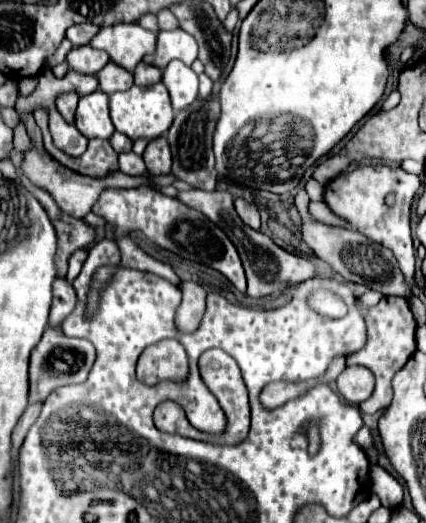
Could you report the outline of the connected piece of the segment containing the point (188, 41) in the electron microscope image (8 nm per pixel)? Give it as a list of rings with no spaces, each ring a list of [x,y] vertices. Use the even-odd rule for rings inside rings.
[[[183,29],[159,31],[157,51],[153,55],[147,55],[143,61],[163,69],[173,59],[181,59],[185,65],[191,65],[197,59],[197,41]]]

